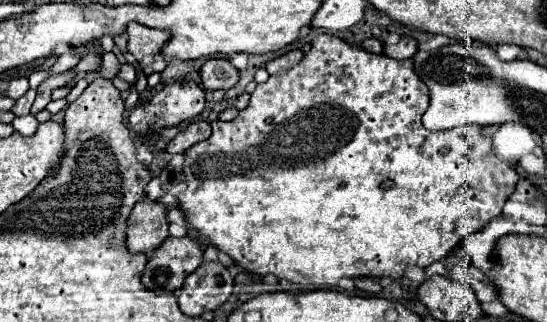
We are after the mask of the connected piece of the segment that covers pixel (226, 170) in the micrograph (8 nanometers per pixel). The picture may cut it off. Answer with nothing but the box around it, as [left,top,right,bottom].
[178,35,520,289]

